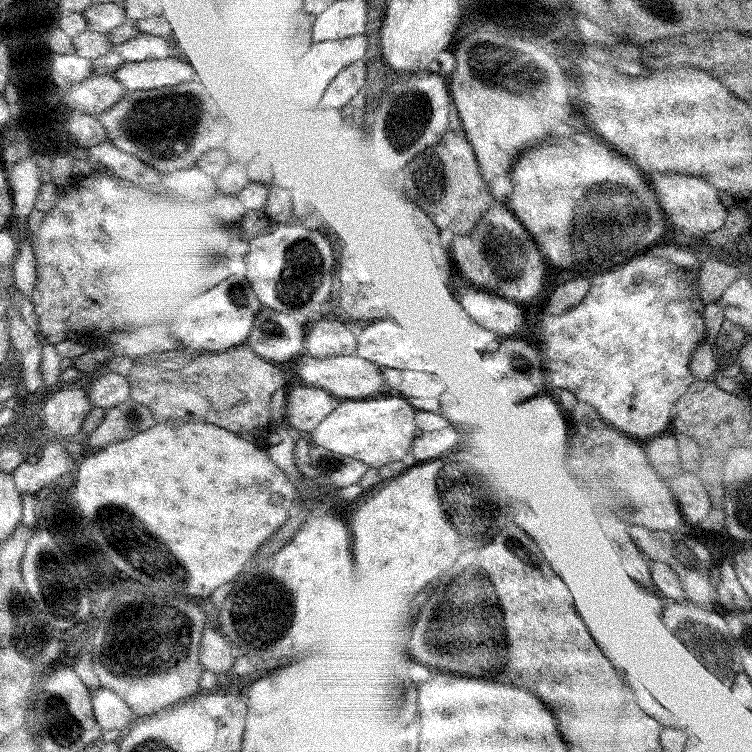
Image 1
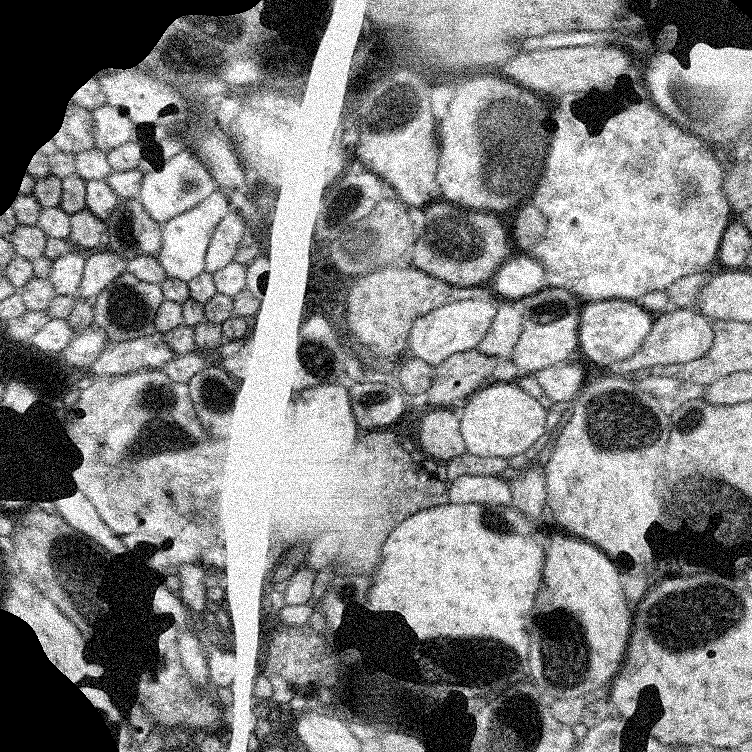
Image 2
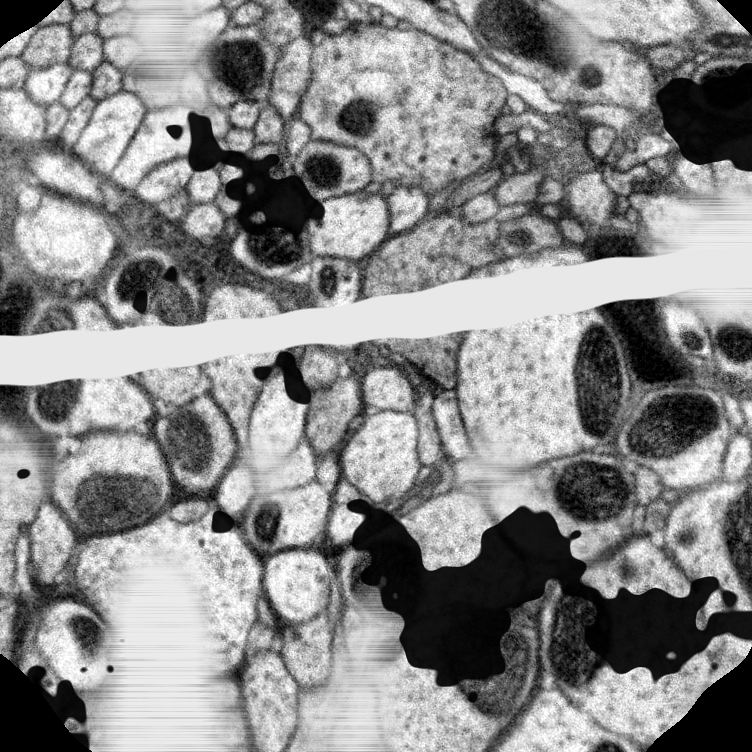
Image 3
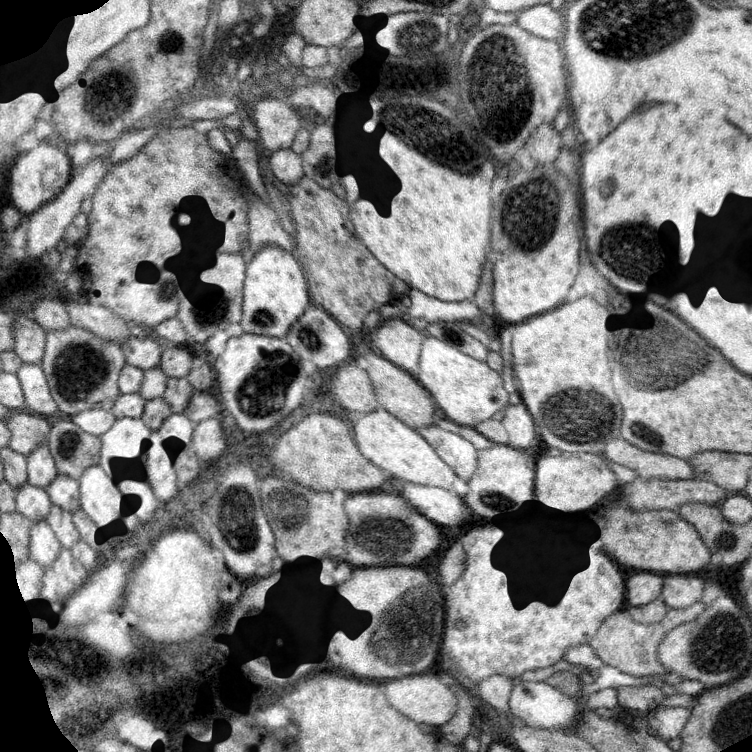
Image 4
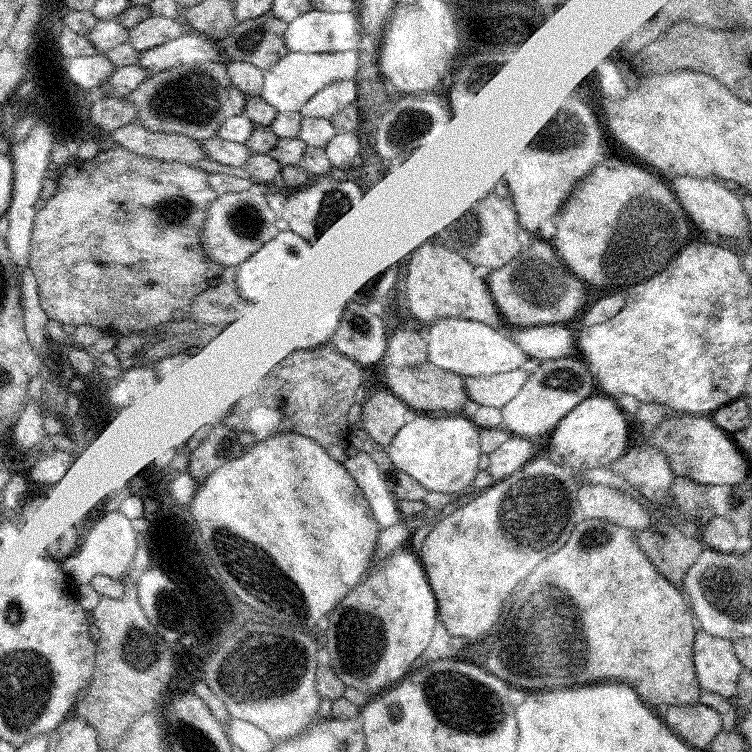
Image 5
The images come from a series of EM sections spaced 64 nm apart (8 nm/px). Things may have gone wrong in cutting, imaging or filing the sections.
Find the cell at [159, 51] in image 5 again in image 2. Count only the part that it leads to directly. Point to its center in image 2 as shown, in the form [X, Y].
[103, 267]

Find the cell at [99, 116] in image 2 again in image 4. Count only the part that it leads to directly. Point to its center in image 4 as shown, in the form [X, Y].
[45, 549]

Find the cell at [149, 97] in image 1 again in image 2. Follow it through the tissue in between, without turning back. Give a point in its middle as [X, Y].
[125, 310]

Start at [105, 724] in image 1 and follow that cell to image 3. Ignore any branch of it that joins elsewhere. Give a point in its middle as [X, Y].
[739, 461]

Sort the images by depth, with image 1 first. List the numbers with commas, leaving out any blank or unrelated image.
1, 4, 5, 3, 2

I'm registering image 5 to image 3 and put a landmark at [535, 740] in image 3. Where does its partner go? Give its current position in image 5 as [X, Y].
[581, 719]

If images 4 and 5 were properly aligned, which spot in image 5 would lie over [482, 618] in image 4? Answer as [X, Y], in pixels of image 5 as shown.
[677, 295]

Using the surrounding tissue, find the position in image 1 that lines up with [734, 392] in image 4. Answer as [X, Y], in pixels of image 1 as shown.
[547, 678]

